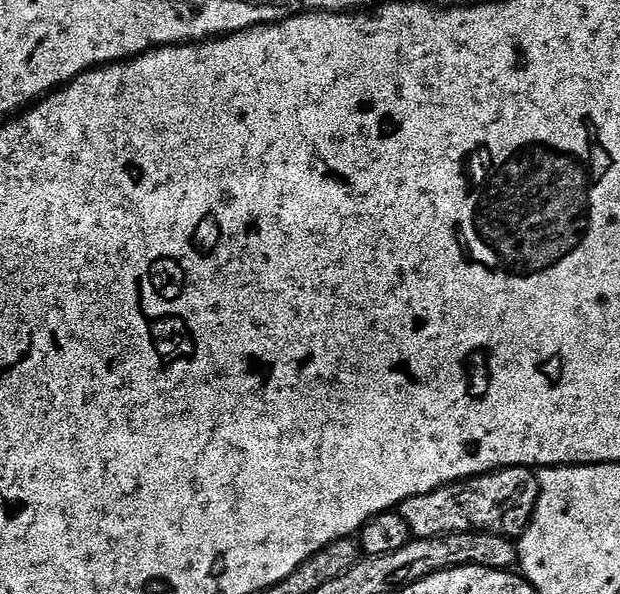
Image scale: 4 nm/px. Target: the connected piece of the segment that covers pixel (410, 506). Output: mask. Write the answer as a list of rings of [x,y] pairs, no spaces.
[[[512,466],[481,474],[463,482],[452,482],[430,494],[402,502],[399,513],[407,520],[413,538],[434,538],[440,534],[462,534],[468,530],[486,530],[516,539],[529,527],[537,507],[537,474],[527,466]]]

